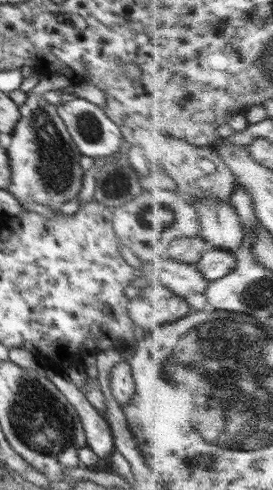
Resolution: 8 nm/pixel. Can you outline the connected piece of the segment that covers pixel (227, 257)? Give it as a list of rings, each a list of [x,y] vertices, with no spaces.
[[[209,248],[198,267],[210,282],[222,280],[237,271],[239,259],[236,252],[226,248]]]

